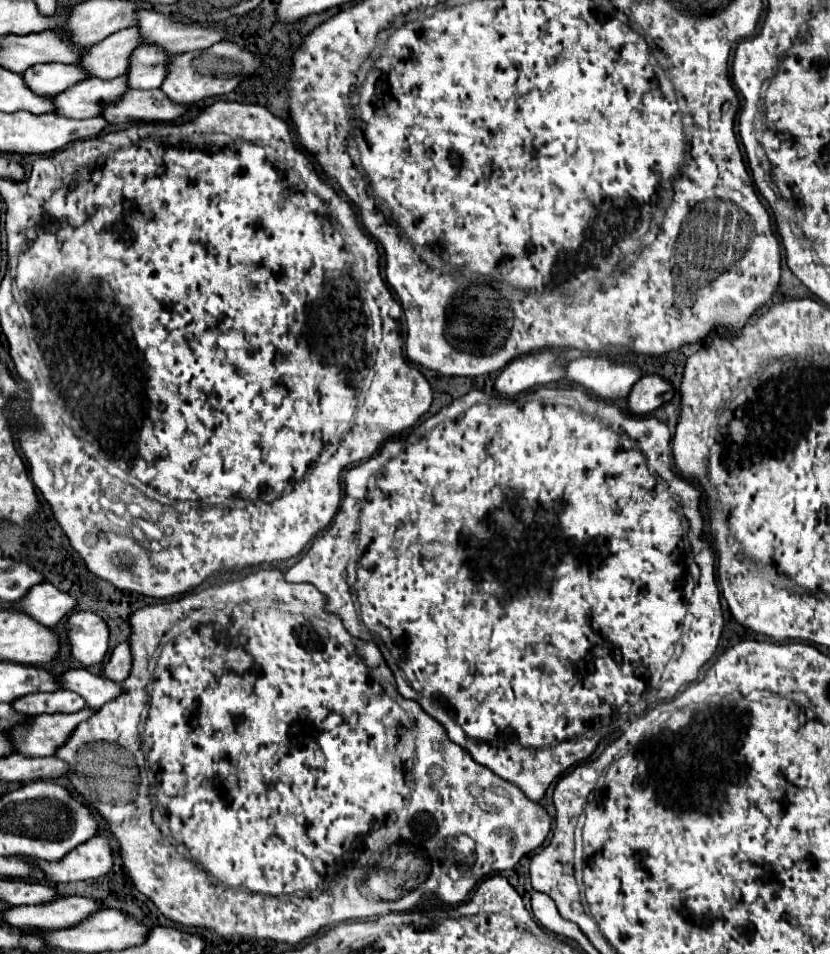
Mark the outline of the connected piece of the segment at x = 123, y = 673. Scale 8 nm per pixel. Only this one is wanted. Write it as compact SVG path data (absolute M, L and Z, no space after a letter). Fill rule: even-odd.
M122 642L110 654L110 660L104 664L100 676L104 676L106 680L112 680L112 682L122 682L130 672L130 664L132 664L130 648L126 642Z

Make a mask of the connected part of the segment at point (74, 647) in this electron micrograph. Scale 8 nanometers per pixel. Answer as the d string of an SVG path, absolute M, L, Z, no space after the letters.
M72 612L68 618L66 638L70 654L84 666L100 664L108 652L108 626L94 612Z

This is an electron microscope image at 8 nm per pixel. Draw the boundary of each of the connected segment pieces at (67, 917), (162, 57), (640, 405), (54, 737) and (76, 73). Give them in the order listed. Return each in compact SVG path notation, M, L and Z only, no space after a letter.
M56 896L56 900L48 900L48 904L36 906L10 906L4 910L4 922L10 926L36 926L36 928L68 928L78 924L82 918L98 910L100 906L82 896Z
M136 48L130 56L130 66L126 72L128 88L160 88L164 80L168 56L160 48Z
M642 376L628 394L628 410L632 414L650 414L674 396L674 388L660 376Z
M94 708L74 714L40 714L32 716L8 730L8 740L16 752L24 756L52 756L54 750L68 740L72 730L92 716Z
M34 64L24 74L24 82L28 88L36 90L40 96L54 96L78 80L88 78L76 64Z

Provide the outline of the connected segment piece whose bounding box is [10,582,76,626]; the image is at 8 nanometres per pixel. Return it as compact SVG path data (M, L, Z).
M42 582L32 586L24 594L24 600L12 602L10 608L24 612L26 616L32 616L38 624L56 626L74 606L76 606L74 598L60 592L50 582Z

